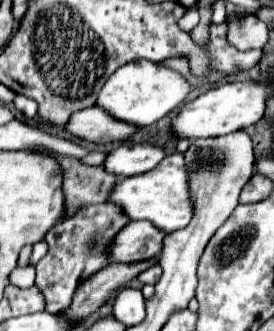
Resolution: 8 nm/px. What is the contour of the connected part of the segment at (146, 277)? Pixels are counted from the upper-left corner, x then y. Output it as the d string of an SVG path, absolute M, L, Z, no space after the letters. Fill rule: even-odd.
M151 265L149 269L145 269L145 271L141 271L139 273L139 281L145 285L145 283L157 283L159 281L159 275L161 275L161 267L159 265Z

